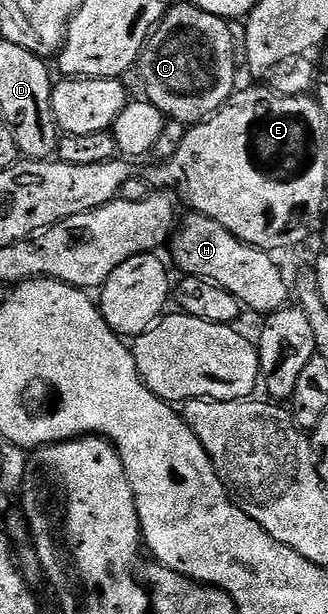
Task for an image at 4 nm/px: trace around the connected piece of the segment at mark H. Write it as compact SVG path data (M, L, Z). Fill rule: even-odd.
M189 214L180 221L179 227L171 237L173 260L185 276L198 276L223 286L246 309L260 314L277 312L286 307L291 300L291 284L285 280L278 264L264 249L251 247L241 239L235 238L219 222L206 216ZM290 296L290 300L289 300Z

